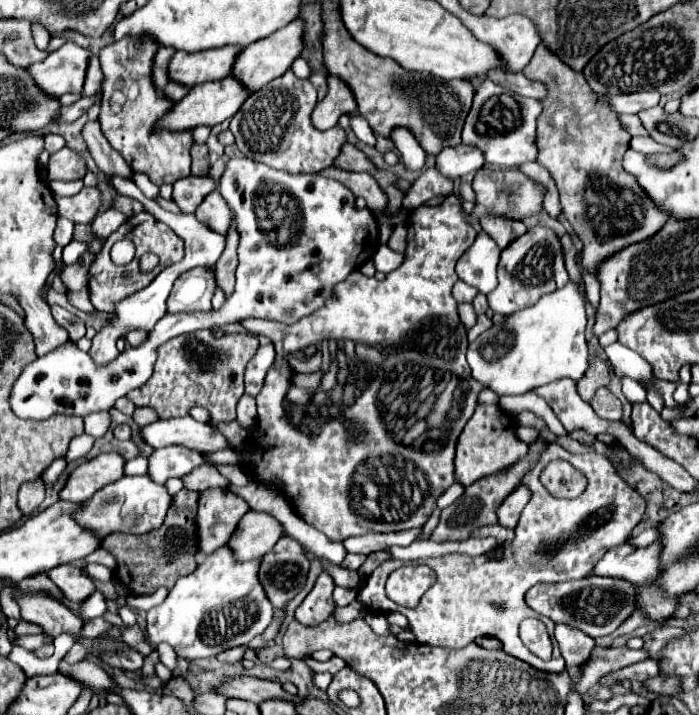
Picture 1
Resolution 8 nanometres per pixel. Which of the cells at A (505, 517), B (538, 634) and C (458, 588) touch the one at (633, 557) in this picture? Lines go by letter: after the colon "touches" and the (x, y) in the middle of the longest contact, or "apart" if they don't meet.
A: apart
B: apart
C: touches (605, 552)

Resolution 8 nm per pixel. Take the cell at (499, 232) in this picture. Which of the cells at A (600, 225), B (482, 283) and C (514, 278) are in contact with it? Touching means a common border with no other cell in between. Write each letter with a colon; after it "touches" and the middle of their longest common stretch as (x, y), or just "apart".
A: apart
B: touches (492, 238)
C: touches (514, 240)

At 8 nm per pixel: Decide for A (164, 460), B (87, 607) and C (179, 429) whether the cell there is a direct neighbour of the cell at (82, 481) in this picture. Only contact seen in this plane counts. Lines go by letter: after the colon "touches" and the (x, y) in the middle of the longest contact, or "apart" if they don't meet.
A: apart
B: apart
C: apart

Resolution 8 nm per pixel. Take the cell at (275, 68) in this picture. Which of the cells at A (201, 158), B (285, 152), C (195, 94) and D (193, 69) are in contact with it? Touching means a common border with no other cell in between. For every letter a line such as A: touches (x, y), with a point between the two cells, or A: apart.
A: apart
B: touches (269, 82)
C: touches (240, 83)
D: touches (233, 61)

